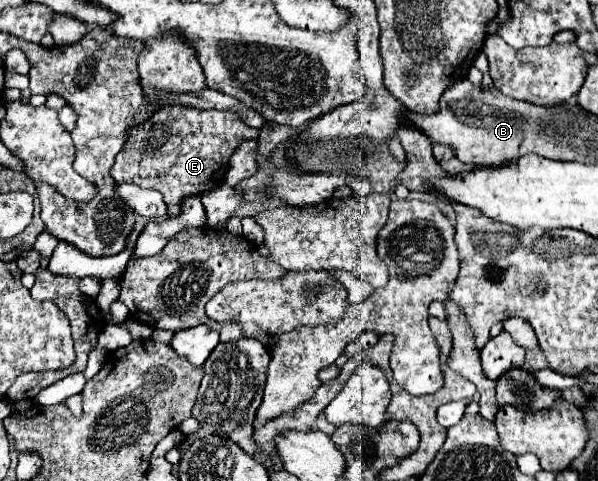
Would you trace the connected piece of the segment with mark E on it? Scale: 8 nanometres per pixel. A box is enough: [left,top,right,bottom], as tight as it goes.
[111,104,259,216]

